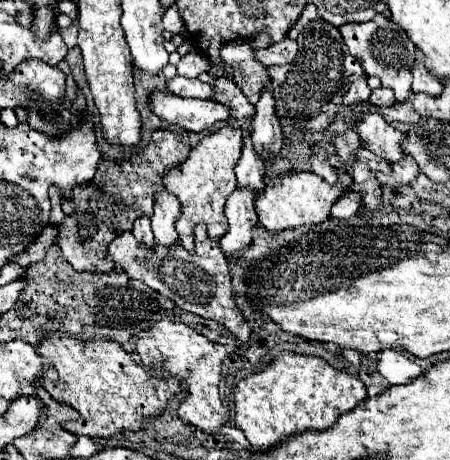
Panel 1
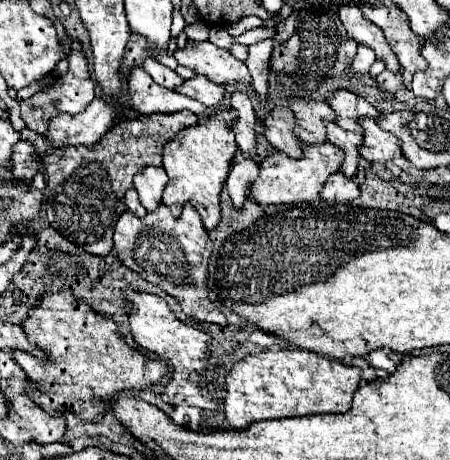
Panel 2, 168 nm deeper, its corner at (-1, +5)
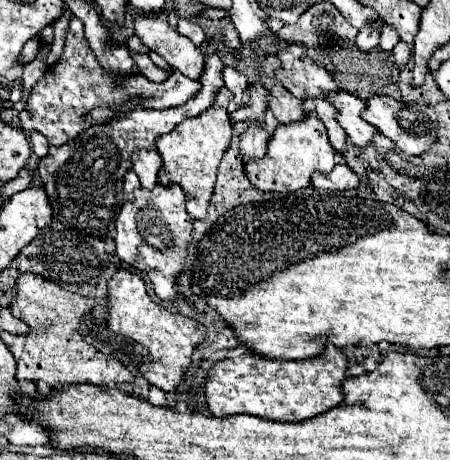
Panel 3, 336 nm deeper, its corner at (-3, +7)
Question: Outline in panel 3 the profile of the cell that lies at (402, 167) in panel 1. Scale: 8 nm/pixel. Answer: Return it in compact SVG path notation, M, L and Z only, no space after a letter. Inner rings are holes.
M336 92L332 94L332 106L338 110L340 126L346 130L346 134L356 146L364 148L374 140L374 136L378 134L378 128L374 128L360 116L366 106L364 100L348 92Z

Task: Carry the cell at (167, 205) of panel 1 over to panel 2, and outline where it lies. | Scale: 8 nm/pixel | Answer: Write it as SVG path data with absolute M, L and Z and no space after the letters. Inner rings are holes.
M144 166L134 176L134 188L146 210L154 210L162 204L162 190L166 188L168 176L162 166Z

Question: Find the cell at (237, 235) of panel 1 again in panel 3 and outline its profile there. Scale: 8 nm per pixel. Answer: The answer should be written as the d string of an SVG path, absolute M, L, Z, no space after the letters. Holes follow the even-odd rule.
M250 126L242 140L240 140L240 156L244 162L248 160L260 160L266 154L266 142L268 142L268 132L258 126Z

